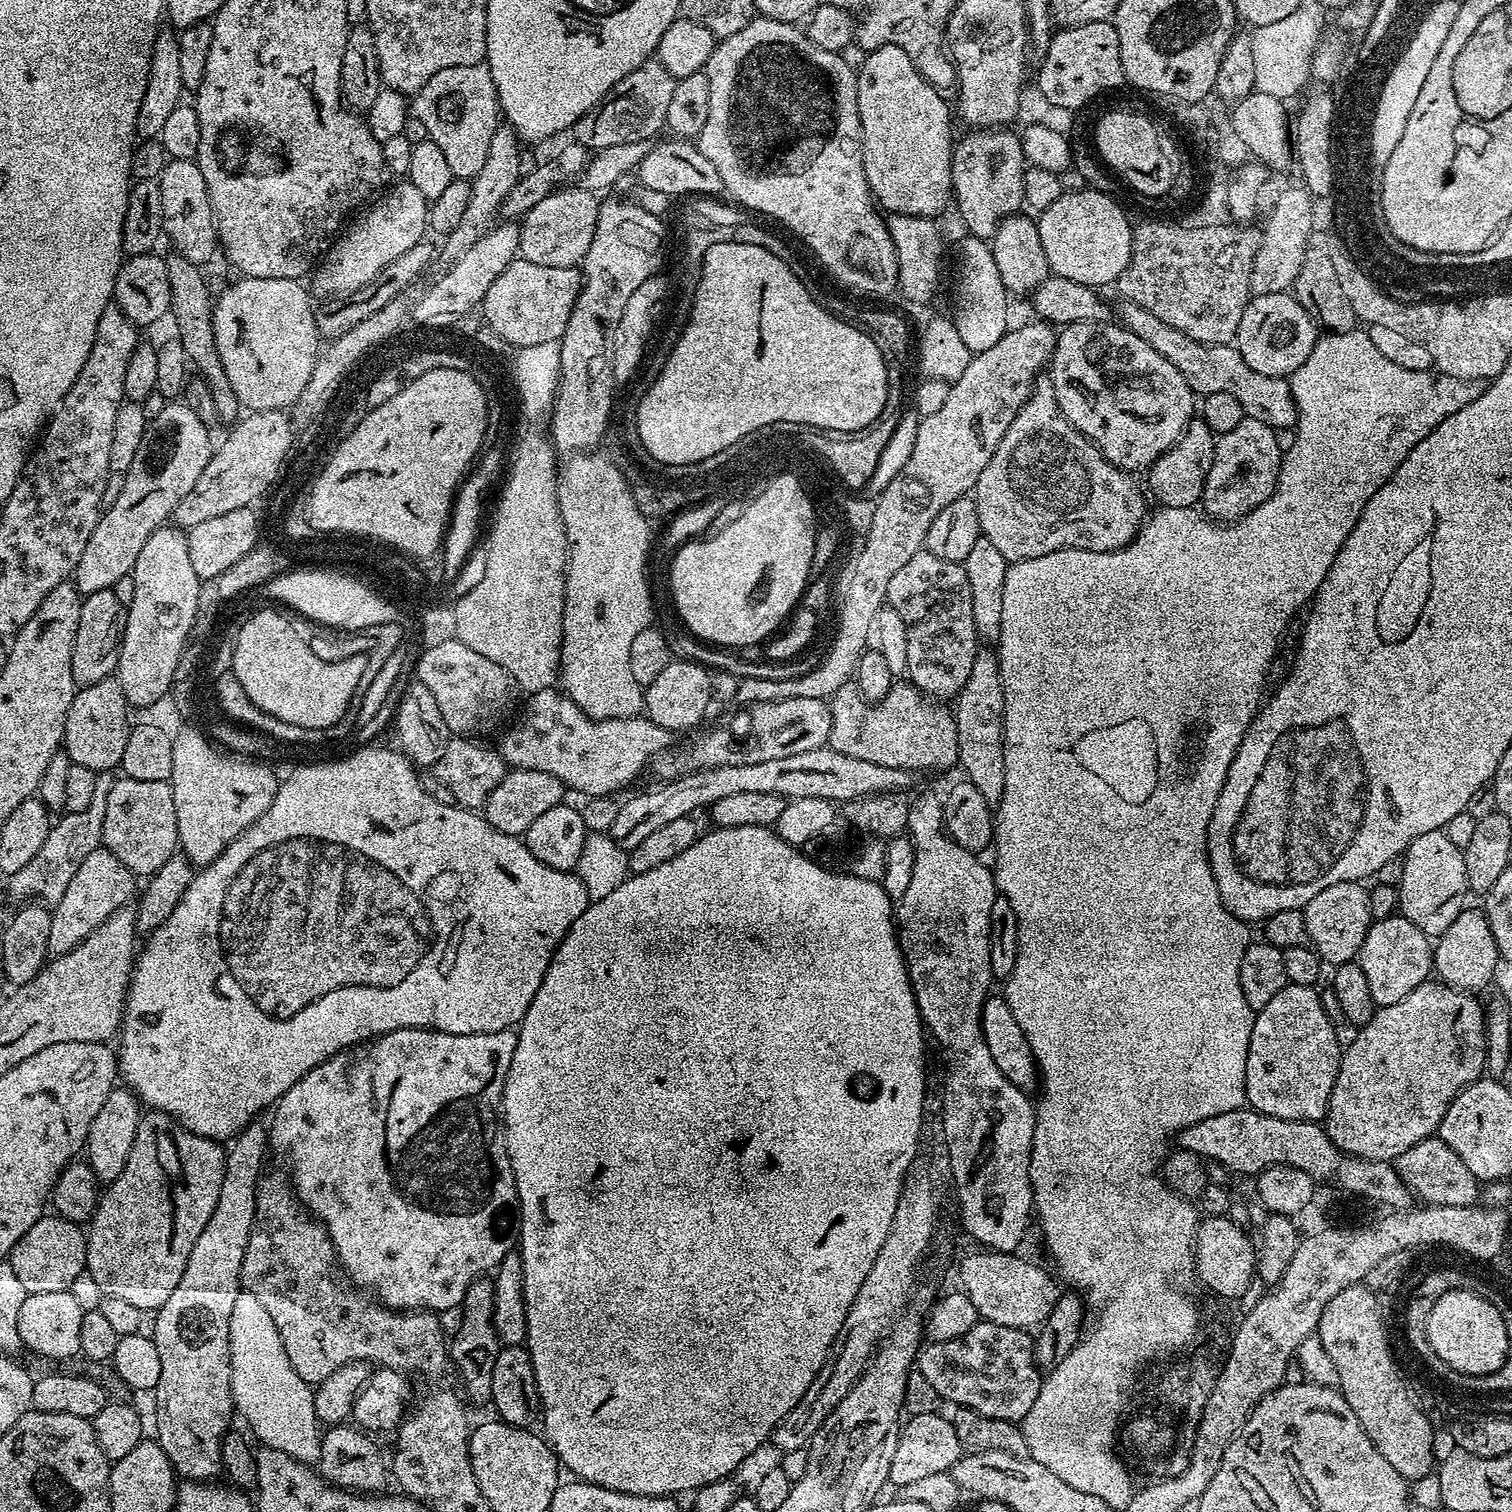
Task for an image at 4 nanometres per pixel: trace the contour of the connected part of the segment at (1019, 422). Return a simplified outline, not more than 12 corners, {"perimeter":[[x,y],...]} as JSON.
{"perimeter":[[1041,374],[976,483],[1009,562],[1125,548],[1145,493]]}

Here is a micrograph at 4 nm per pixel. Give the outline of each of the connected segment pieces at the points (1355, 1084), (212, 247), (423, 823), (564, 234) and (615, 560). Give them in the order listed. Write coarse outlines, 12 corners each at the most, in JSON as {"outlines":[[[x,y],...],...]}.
{"outlines":[[[1429,978],[1347,1041],[1322,1127],[1394,1162],[1485,1075],[1483,1003]],[[168,160],[162,232],[182,258],[217,255],[216,223],[195,160]],[[403,752],[280,780],[135,957],[118,1072],[231,1141],[519,1025],[588,908]],[[583,186],[552,192],[519,221],[534,266],[583,265],[601,201]],[[599,451],[567,457],[558,684],[641,715],[650,521]]]}

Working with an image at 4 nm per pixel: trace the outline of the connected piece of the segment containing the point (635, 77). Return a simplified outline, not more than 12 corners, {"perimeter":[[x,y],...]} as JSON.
{"perimeter":[[642,62],[570,132],[589,150],[666,128],[676,77]]}

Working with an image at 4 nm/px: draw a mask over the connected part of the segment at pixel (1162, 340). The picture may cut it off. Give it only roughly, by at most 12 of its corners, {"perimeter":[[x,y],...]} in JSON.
{"perimeter":[[1121,299],[1119,323],[1193,393],[1223,392],[1247,419],[1295,425],[1285,377],[1258,374],[1232,344],[1198,342]]}

